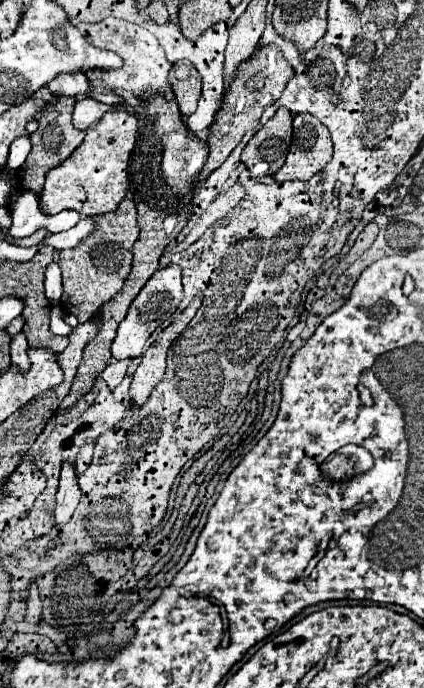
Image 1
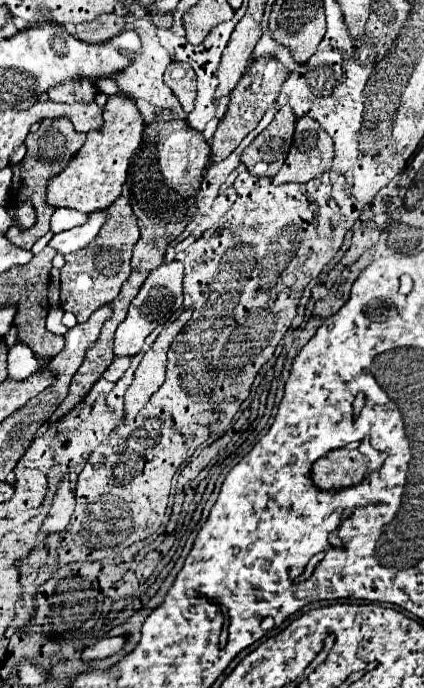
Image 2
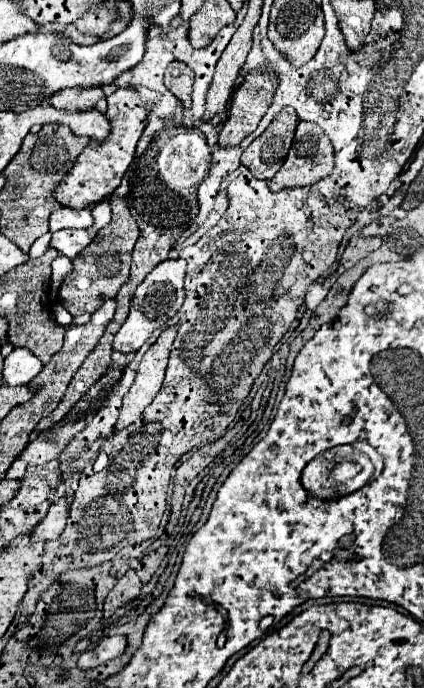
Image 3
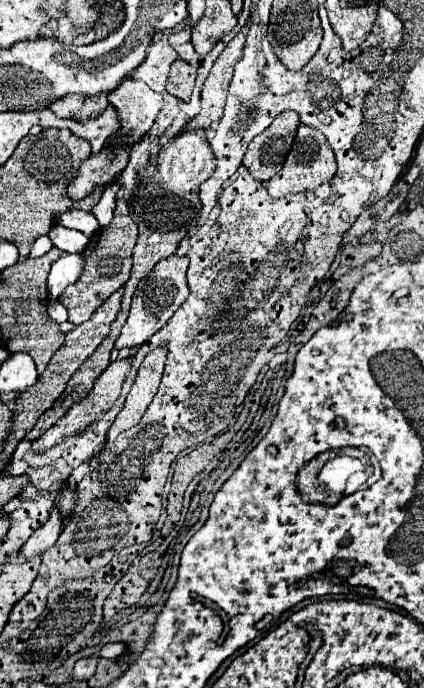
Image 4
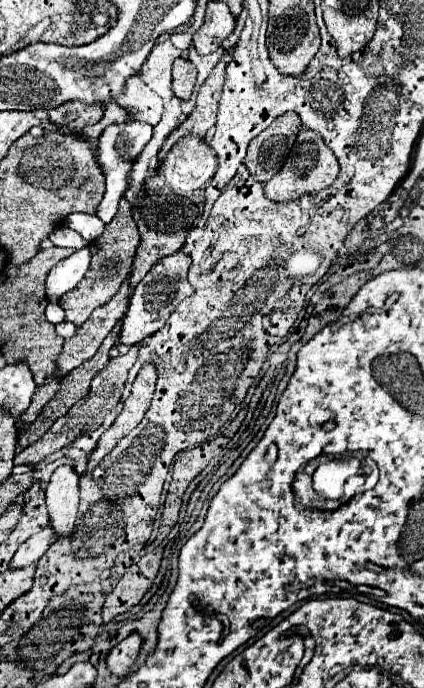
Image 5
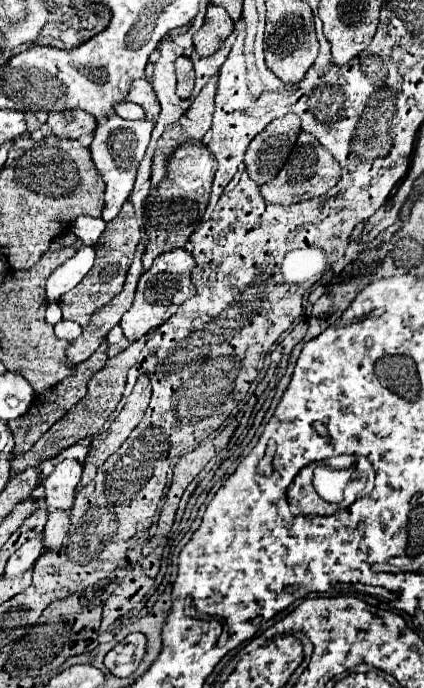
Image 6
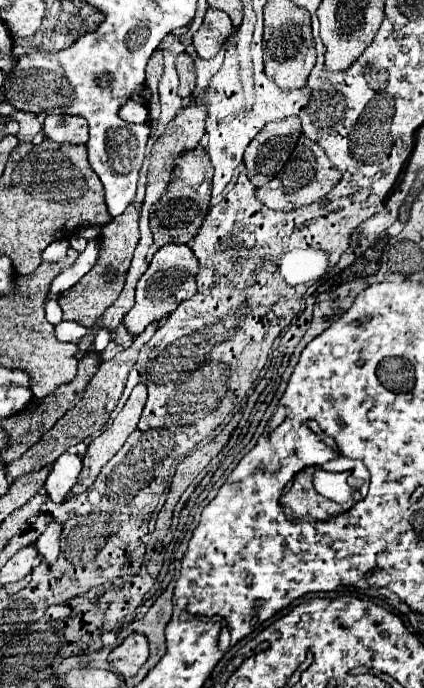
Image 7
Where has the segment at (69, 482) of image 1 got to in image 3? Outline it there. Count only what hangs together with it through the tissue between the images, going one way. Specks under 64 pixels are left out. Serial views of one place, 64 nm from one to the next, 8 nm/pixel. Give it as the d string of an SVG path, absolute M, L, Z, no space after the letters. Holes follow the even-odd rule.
M58 498L46 518L36 526L36 530L32 532L32 538L30 542L36 544L36 542L48 542L48 540L56 540L62 532L64 532L64 526L66 526L66 518L68 518L68 500L66 498Z

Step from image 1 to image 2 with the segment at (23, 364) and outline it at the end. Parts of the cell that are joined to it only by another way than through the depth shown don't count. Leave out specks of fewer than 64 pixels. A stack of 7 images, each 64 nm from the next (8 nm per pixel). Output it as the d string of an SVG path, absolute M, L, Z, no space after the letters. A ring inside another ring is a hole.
M16 342L14 348L8 352L8 378L10 380L26 380L32 374L42 370L42 362L36 360L34 352L26 344Z

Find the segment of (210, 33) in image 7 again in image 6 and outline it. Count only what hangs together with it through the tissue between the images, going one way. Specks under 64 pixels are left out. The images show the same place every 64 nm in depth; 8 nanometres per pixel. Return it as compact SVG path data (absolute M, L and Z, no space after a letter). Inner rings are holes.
M208 6L204 26L194 34L194 48L198 56L212 56L224 40L232 34L234 22L220 6Z

